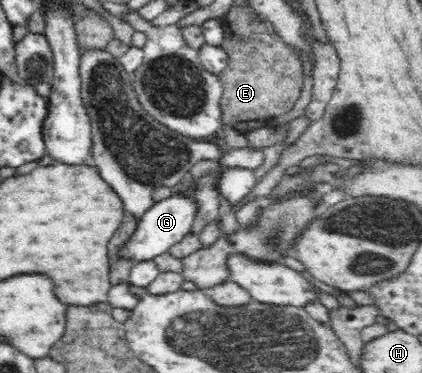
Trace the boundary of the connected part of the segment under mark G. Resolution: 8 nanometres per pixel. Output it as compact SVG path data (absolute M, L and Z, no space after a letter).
M173 195L158 202L145 212L142 218L138 219L138 226L133 235L126 241L123 249L119 251L119 257L129 261L149 261L161 253L167 253L169 249L179 243L187 234L191 234L191 228L198 213L197 200L191 197L179 197Z

